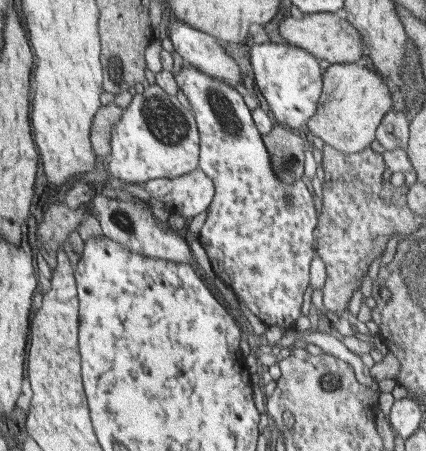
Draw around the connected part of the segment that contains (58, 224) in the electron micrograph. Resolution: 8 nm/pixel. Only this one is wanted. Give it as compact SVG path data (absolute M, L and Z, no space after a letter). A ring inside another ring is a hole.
M56 201L43 215L43 221L38 227L37 234L42 237L45 243L45 249L42 255L46 257L46 261L52 269L56 267L56 247L62 247L65 239L72 233L77 231L79 225L86 218L86 205L82 204L77 208Z

